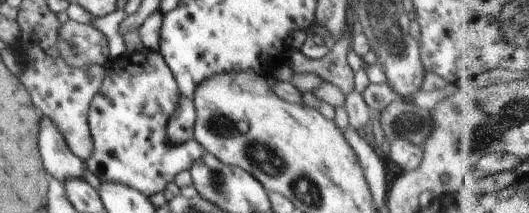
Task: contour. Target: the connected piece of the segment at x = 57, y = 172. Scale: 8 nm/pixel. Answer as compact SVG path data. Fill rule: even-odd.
M40 114L40 136L38 136L38 144L40 144L40 154L42 154L42 162L44 168L50 172L50 176L54 177L58 182L66 182L66 180L85 180L86 174L85 161L78 158L74 154L64 136L56 130L56 126Z

